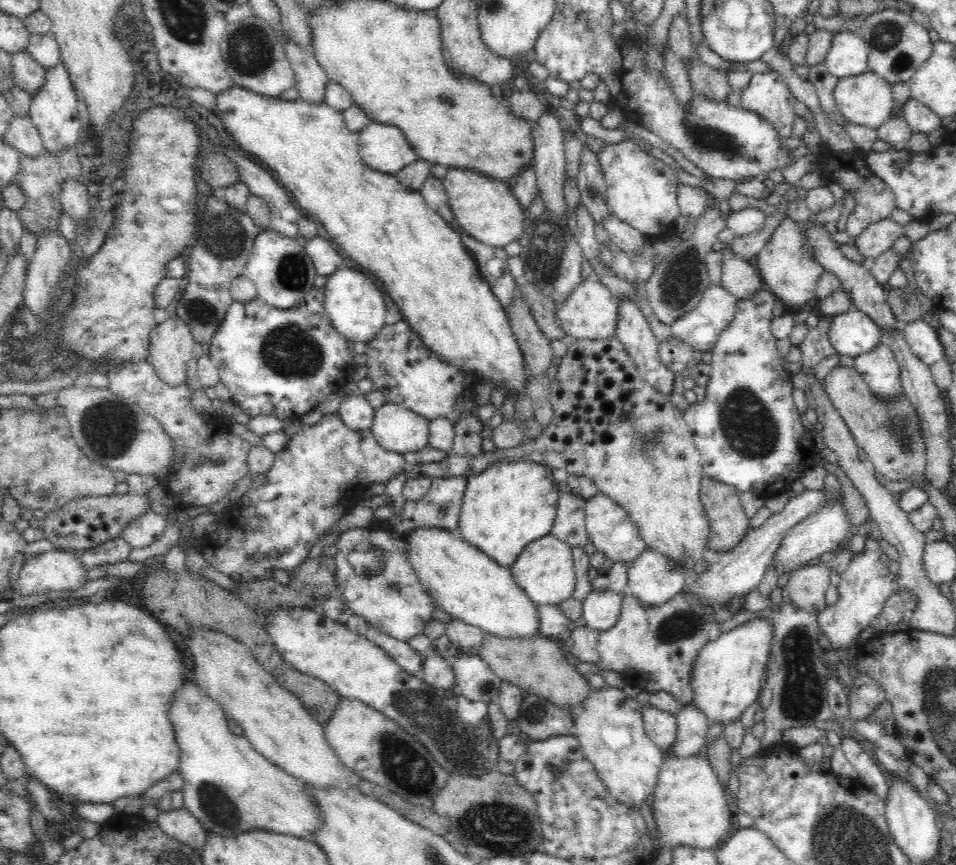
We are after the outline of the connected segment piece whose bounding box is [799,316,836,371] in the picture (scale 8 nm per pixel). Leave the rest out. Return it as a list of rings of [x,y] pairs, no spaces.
[[[821,316],[818,326],[809,330],[806,339],[799,347],[802,351],[800,363],[802,371],[814,369],[824,358],[835,356],[834,348],[828,339],[830,321],[830,318]]]

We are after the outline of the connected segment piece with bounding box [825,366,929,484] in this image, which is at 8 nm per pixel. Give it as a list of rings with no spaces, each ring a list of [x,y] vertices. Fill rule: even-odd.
[[[836,366],[825,382],[825,393],[831,405],[848,427],[856,447],[866,453],[867,462],[871,463],[879,478],[884,482],[898,480],[912,484],[916,476],[925,474],[928,448],[920,427],[920,415],[906,393],[878,397],[853,367]]]

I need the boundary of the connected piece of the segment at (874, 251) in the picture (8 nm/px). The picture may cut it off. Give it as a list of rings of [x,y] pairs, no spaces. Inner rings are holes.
[[[883,218],[869,224],[856,238],[855,247],[861,258],[861,264],[869,268],[880,254],[893,246],[895,240],[903,235],[903,226]]]

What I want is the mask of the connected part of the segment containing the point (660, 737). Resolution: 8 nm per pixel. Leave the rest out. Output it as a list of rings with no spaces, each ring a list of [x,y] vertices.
[[[648,704],[643,707],[643,725],[650,740],[661,749],[668,751],[677,736],[675,715]]]

